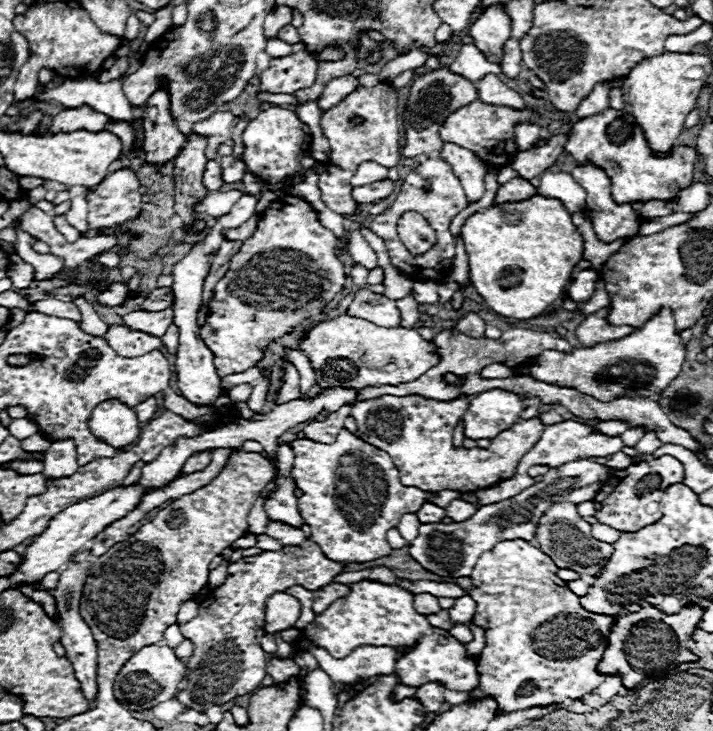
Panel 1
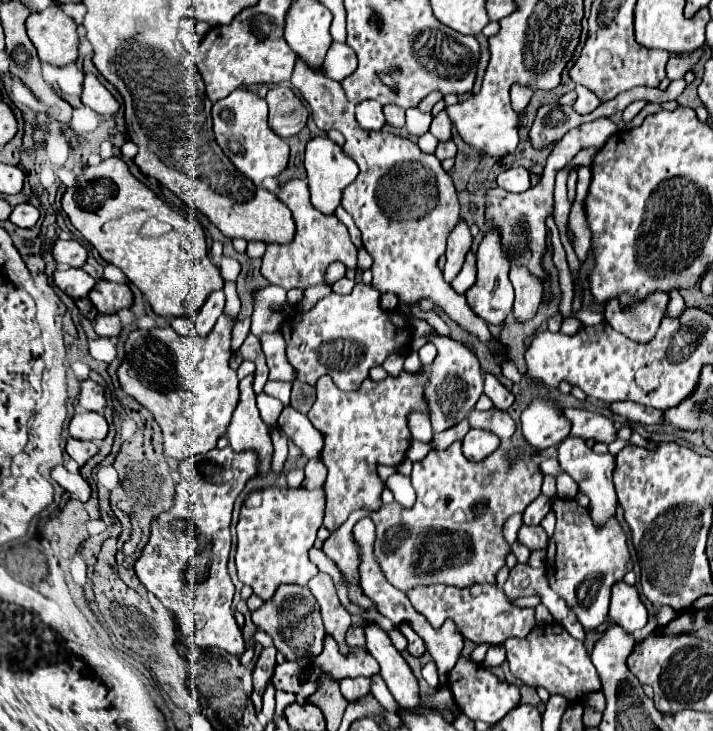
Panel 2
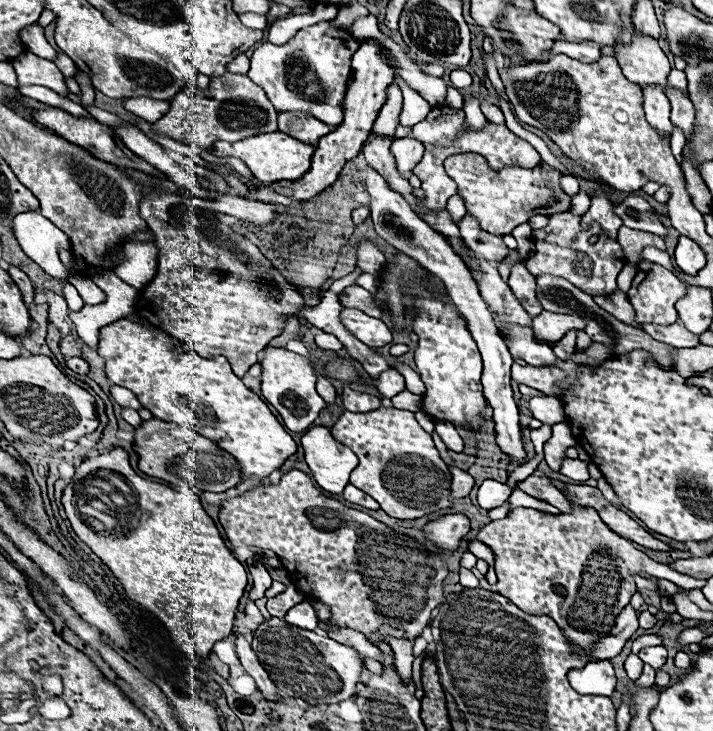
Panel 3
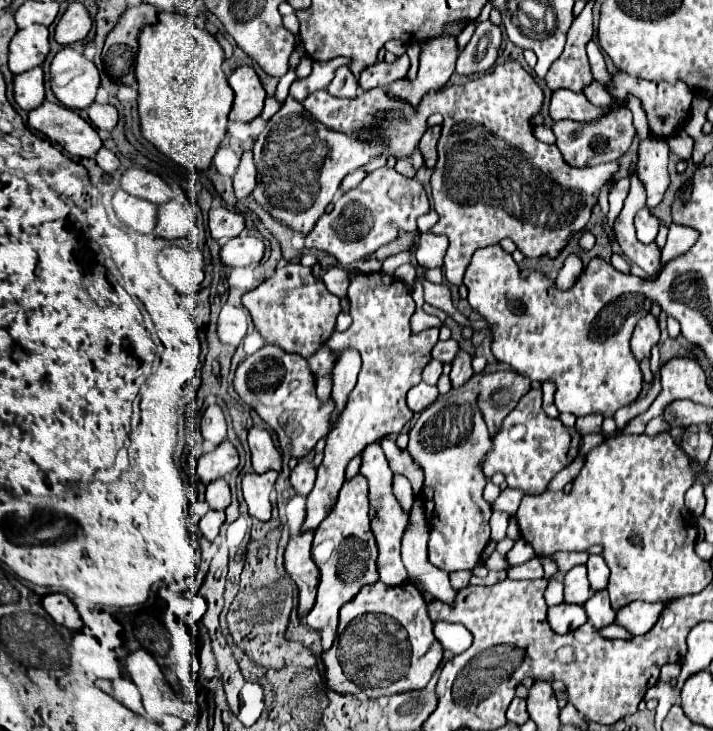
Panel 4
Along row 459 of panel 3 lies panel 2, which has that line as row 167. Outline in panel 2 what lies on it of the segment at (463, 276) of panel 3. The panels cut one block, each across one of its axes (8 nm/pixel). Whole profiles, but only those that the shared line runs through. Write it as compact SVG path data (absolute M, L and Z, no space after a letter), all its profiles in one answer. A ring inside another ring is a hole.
M514 166L498 174L498 186L508 192L524 192L530 188L530 172L522 166Z

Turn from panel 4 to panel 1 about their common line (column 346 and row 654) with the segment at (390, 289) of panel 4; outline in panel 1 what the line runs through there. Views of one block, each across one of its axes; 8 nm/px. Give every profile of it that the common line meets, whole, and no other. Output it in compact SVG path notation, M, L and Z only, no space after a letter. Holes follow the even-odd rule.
M360 580L350 584L350 594L334 600L322 614L308 624L302 634L334 658L348 656L358 646L410 646L412 650L396 660L396 674L402 684L420 688L426 682L440 682L448 690L472 690L478 686L474 658L466 658L466 646L448 636L446 630L434 628L414 608L414 594L396 584L378 580Z

